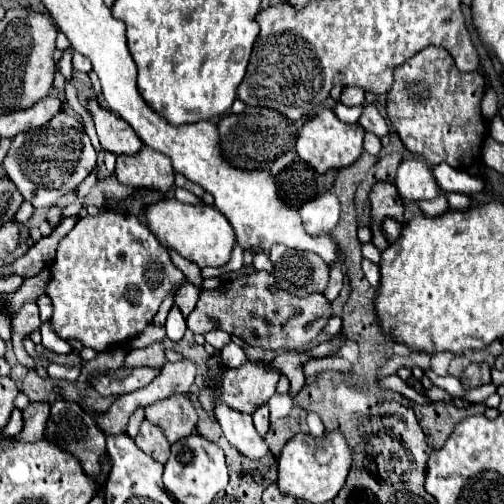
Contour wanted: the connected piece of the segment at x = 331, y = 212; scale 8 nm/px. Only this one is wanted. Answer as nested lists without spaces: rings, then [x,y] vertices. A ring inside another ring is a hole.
[[[323,192],[301,204],[299,208],[303,226],[309,234],[331,232],[339,222],[339,200],[333,192]]]

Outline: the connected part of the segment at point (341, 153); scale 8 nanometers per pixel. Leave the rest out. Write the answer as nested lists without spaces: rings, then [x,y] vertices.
[[[325,108],[317,112],[313,118],[309,118],[303,128],[297,134],[297,154],[301,160],[311,164],[317,172],[327,172],[331,168],[345,168],[351,166],[359,154],[363,152],[363,136],[365,130],[359,124],[345,124],[337,118],[337,114],[331,108]]]

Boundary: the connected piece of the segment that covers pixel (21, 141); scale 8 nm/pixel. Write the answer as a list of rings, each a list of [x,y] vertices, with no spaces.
[[[59,112],[43,128],[17,134],[11,140],[11,148],[3,160],[3,170],[33,208],[49,208],[49,204],[55,204],[57,200],[57,190],[65,192],[79,186],[95,168],[95,162],[97,152],[79,118]]]

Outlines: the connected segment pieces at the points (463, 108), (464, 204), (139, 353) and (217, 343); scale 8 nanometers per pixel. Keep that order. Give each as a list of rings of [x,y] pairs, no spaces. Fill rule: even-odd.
[[[425,48],[395,68],[395,84],[387,94],[387,116],[397,128],[405,148],[429,166],[441,162],[467,170],[481,158],[485,122],[479,112],[483,98],[483,74],[457,70],[443,48]]]
[[[451,192],[451,194],[447,194],[447,202],[449,202],[449,208],[463,208],[463,210],[467,210],[467,208],[471,206],[469,196],[459,194],[459,192]]]
[[[163,342],[139,348],[139,350],[131,350],[127,354],[125,366],[153,366],[153,368],[163,368],[163,364],[167,362],[165,358],[165,346]]]
[[[211,330],[211,332],[205,334],[205,342],[211,344],[213,348],[221,350],[227,342],[231,342],[231,334],[227,334],[227,332],[223,332],[223,330]]]

